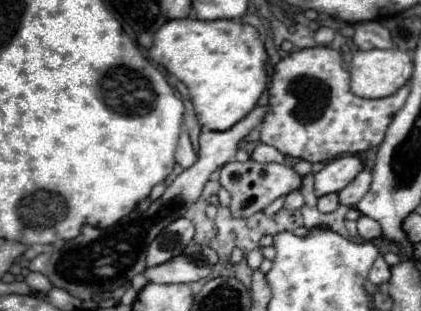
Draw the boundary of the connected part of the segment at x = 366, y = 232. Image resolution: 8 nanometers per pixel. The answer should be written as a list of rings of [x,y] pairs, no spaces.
[[[361,216],[359,222],[357,222],[357,226],[359,226],[359,236],[363,240],[375,240],[377,236],[381,236],[379,224],[375,220],[371,220],[369,216]]]

